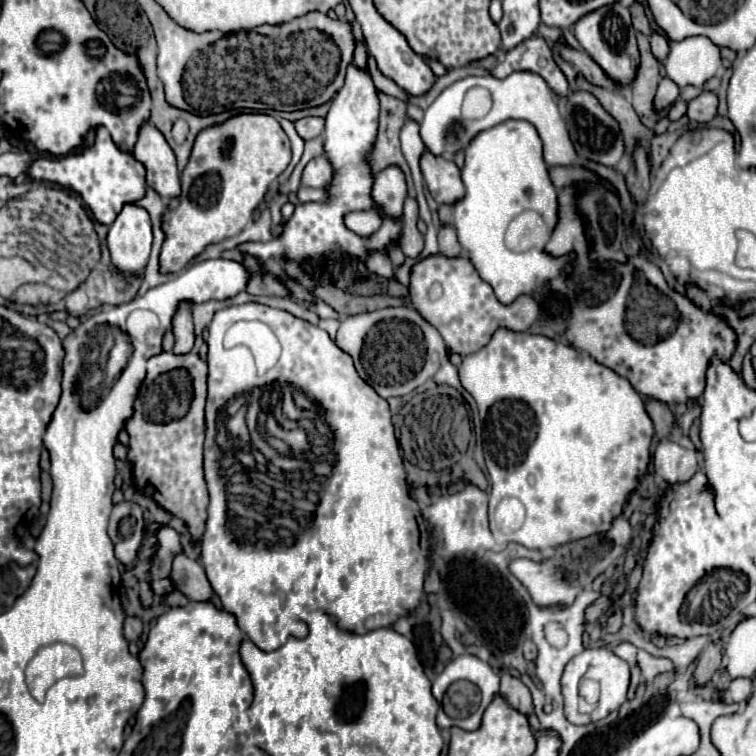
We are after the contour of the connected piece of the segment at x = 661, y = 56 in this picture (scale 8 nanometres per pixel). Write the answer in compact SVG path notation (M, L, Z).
M653 33L649 41L651 41L651 51L653 51L655 59L659 63L665 63L665 57L669 55L669 49L671 49L669 43L667 43L667 39L663 35L659 35L659 33Z

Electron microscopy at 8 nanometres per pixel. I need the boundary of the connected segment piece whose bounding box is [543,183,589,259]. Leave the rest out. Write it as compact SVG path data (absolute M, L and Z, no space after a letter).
M571 183L571 185L565 185L557 195L557 203L559 203L559 213L557 213L557 225L555 225L555 231L553 231L553 235L551 235L551 239L545 243L545 247L543 247L543 251L545 253L549 253L551 257L565 257L565 255L569 255L569 253L575 253L577 255L577 259L589 259L589 245L585 245L585 233L581 233L581 221L577 221L577 217L573 217L573 185L577 185L577 183Z

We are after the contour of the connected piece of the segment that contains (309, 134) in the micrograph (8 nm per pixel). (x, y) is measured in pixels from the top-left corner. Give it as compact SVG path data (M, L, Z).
M303 117L303 119L295 121L295 127L297 127L297 133L307 141L307 139L313 139L323 133L325 119L323 117Z

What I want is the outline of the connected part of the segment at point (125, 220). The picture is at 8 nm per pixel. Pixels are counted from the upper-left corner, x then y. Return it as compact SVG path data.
M125 205L109 227L107 245L113 265L123 273L141 275L153 243L151 219L141 205Z

